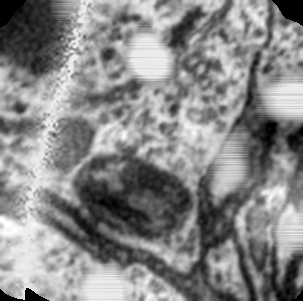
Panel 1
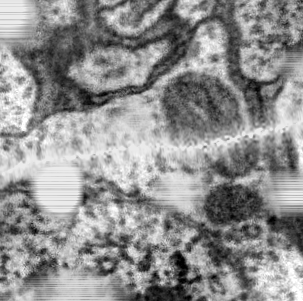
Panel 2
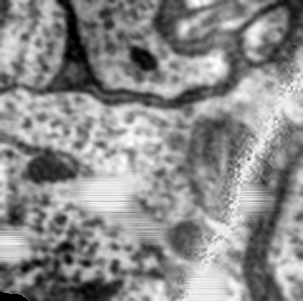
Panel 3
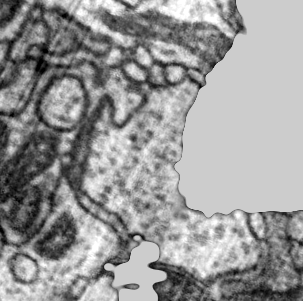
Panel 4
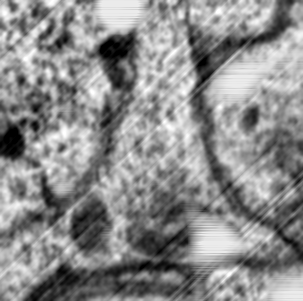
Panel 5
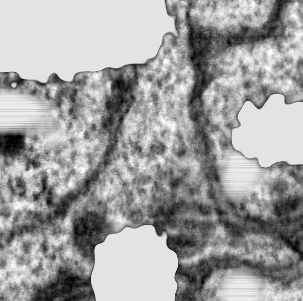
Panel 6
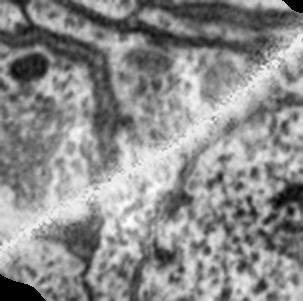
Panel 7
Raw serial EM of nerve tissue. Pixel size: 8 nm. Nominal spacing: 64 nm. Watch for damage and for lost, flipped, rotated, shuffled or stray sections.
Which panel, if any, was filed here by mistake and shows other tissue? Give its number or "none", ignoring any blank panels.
4

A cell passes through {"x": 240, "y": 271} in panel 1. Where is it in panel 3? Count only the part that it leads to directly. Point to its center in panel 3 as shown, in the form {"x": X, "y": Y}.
{"x": 261, "y": 39}

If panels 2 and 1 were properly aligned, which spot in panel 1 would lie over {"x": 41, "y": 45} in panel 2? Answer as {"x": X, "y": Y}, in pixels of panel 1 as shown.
{"x": 302, "y": 143}

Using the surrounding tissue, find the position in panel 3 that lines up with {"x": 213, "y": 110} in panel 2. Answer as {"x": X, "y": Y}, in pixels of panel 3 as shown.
{"x": 226, "y": 151}

